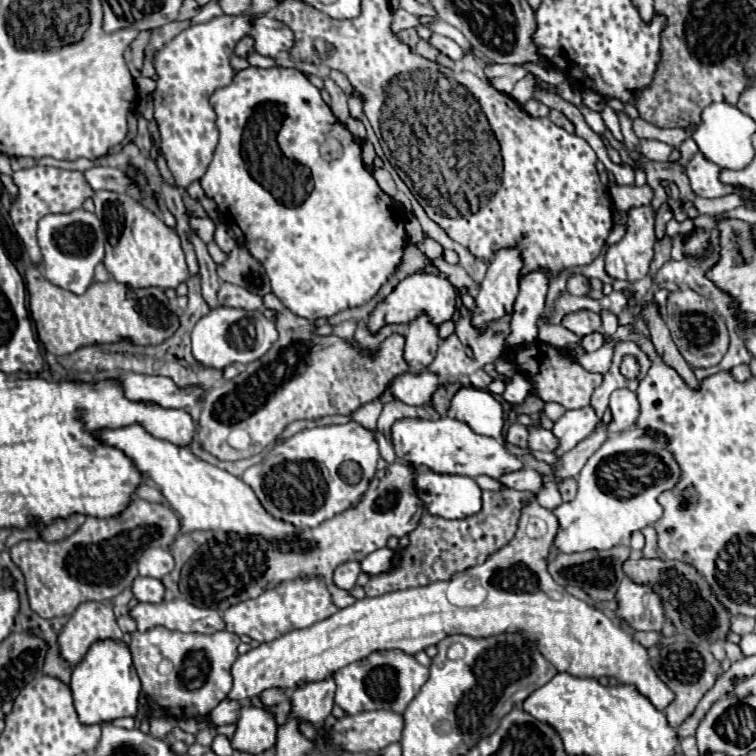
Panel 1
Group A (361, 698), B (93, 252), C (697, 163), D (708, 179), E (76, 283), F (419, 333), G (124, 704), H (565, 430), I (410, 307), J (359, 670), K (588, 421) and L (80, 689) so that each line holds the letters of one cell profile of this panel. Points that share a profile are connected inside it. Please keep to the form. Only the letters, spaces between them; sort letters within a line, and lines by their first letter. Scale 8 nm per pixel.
A J
B E
C D
F
G L
H K
I

